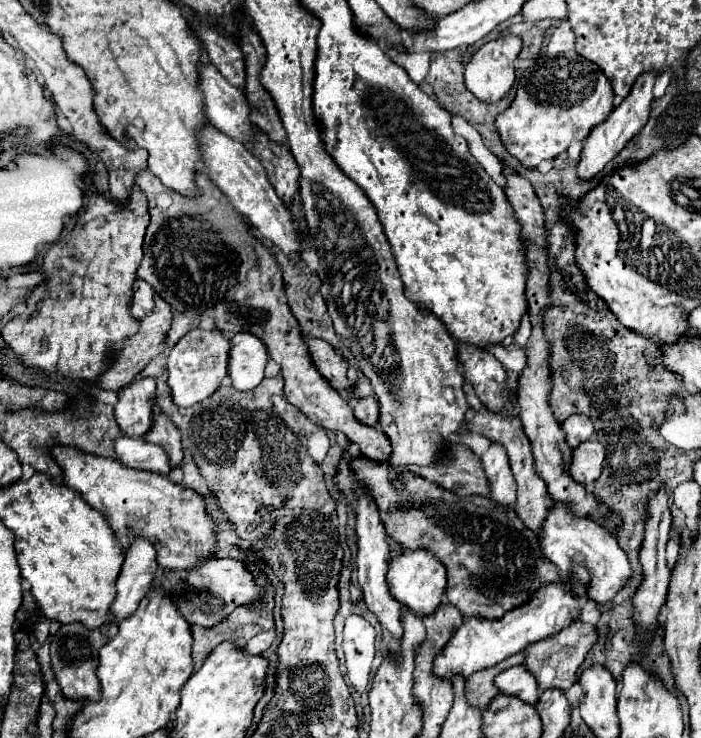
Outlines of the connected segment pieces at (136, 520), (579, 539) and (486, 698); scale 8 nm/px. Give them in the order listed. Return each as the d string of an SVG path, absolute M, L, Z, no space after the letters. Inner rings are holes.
M129 436L115 440L115 452L121 462L85 454L75 448L53 448L53 456L65 474L65 486L81 492L87 504L107 518L125 550L135 536L143 536L153 542L157 550L157 562L165 570L193 570L197 564L215 558L217 532L213 518L205 512L205 498L199 492L175 484L165 476L171 472L167 452L143 438L135 440Z
M559 502L553 504L553 512L549 512L547 520L543 522L539 544L541 544L541 550L545 552L545 556L549 560L553 560L553 564L561 570L565 584L569 584L569 578L573 576L575 564L587 568L587 572L589 572L589 584L585 590L587 598L601 602L601 604L613 600L615 594L627 584L627 580L633 574L627 554L621 550L617 538L611 532L607 532L601 524L597 524L585 516L583 518L573 516L571 510Z
M519 652L519 654L503 660L501 664L495 664L493 668L485 668L485 670L479 670L473 676L469 676L467 678L467 694L469 694L467 700L469 700L469 704L485 710L491 704L491 700L499 694L499 688L495 686L495 676L499 672L503 672L505 668L517 666L519 664L517 660L523 660L523 658L525 658L525 652Z

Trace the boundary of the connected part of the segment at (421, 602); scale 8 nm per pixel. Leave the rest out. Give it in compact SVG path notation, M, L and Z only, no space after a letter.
M417 548L417 550L403 550L401 554L393 554L389 558L387 582L391 586L391 596L395 600L407 604L413 612L425 616L429 612L435 612L437 606L441 604L447 576L445 576L445 566L435 558L433 552Z

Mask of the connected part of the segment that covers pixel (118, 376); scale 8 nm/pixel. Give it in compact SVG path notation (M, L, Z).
M155 294L155 308L141 320L141 330L139 330L135 336L131 336L131 338L125 340L123 350L117 354L115 364L111 364L109 370L107 370L107 372L101 376L101 380L97 382L99 388L115 390L115 392L117 392L119 388L131 384L131 382L141 374L141 370L149 364L149 360L153 360L157 354L161 354L161 352L165 350L165 346L167 346L165 340L167 340L167 332L169 332L169 328L171 328L171 318L173 318L171 306L169 306L165 300L161 300L161 296Z

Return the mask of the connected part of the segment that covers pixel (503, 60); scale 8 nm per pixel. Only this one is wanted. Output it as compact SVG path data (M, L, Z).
M505 34L497 40L491 40L487 44L483 44L469 60L469 64L465 66L465 86L471 94L475 94L479 100L483 102L497 102L501 100L509 88L515 82L515 68L513 62L519 56L523 48L523 40L515 34Z

